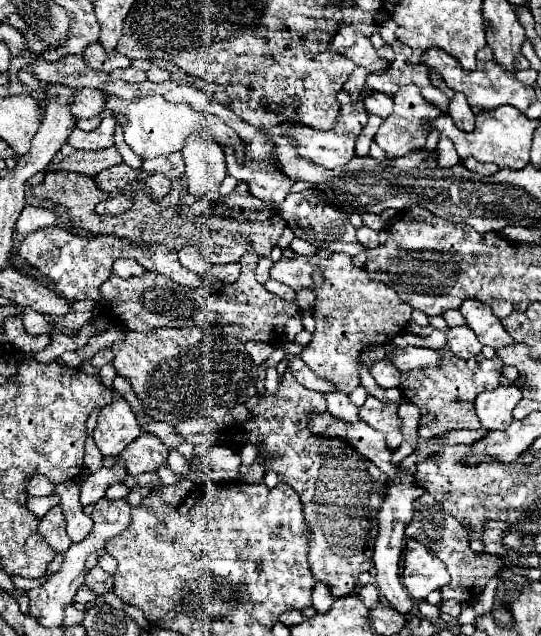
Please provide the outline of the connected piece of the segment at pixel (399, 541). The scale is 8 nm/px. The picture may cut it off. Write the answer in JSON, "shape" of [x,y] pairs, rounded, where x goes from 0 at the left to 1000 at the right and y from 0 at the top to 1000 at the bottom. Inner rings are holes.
{"shape":[[[778,698],[760,717],[752,717],[738,736],[745,742],[745,755],[738,761],[730,758],[719,758],[719,767],[715,767],[715,780],[712,780],[712,789],[704,792],[701,799],[701,808],[697,808],[697,818],[701,818],[701,840],[693,843],[693,868],[689,868],[689,884],[693,884],[693,893],[697,893],[697,925],[701,931],[712,937],[712,943],[723,950],[723,956],[730,956],[738,965],[752,969],[763,956],[763,943],[756,937],[749,937],[749,925],[745,925],[745,915],[741,915],[741,903],[738,903],[738,884],[741,884],[741,871],[745,871],[745,858],[749,858],[749,824],[760,821],[760,805],[763,805],[763,786],[774,783],[782,777],[782,767],[774,767],[767,761],[767,726],[774,723],[786,723],[786,717],[797,717],[804,714],[804,708],[811,708],[811,701],[789,701],[789,698]]]}

